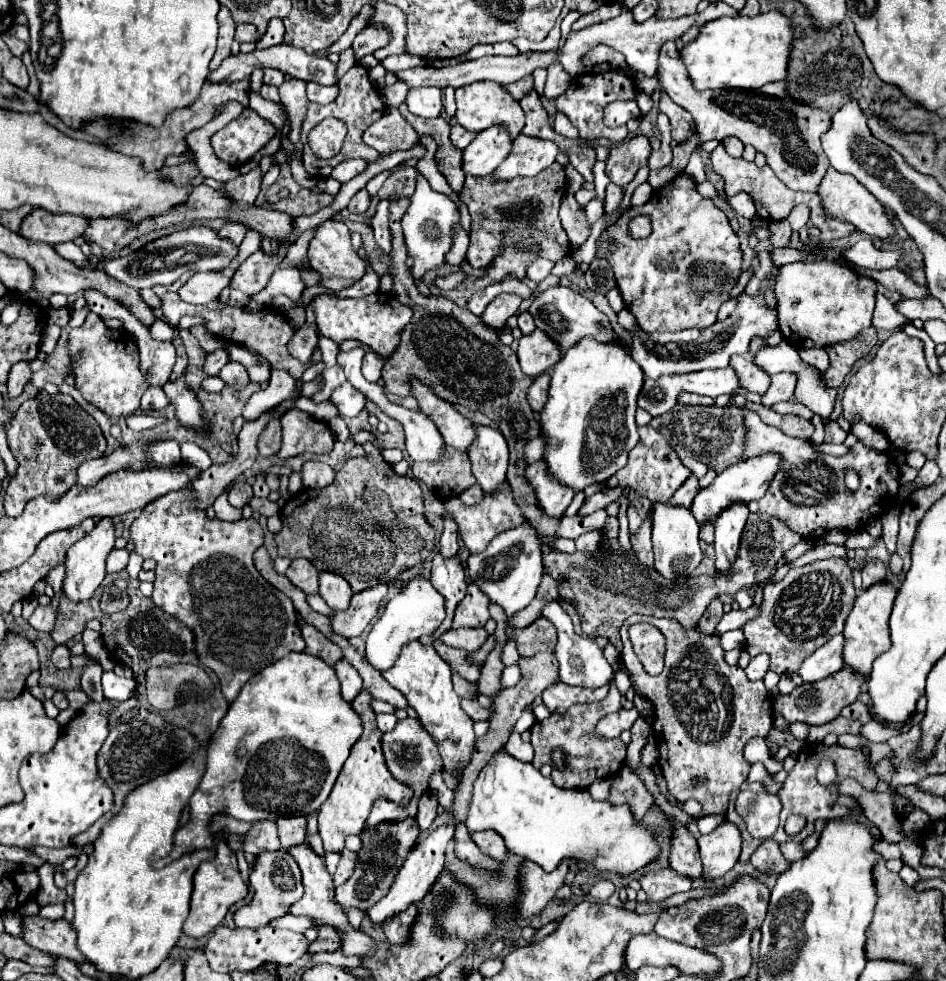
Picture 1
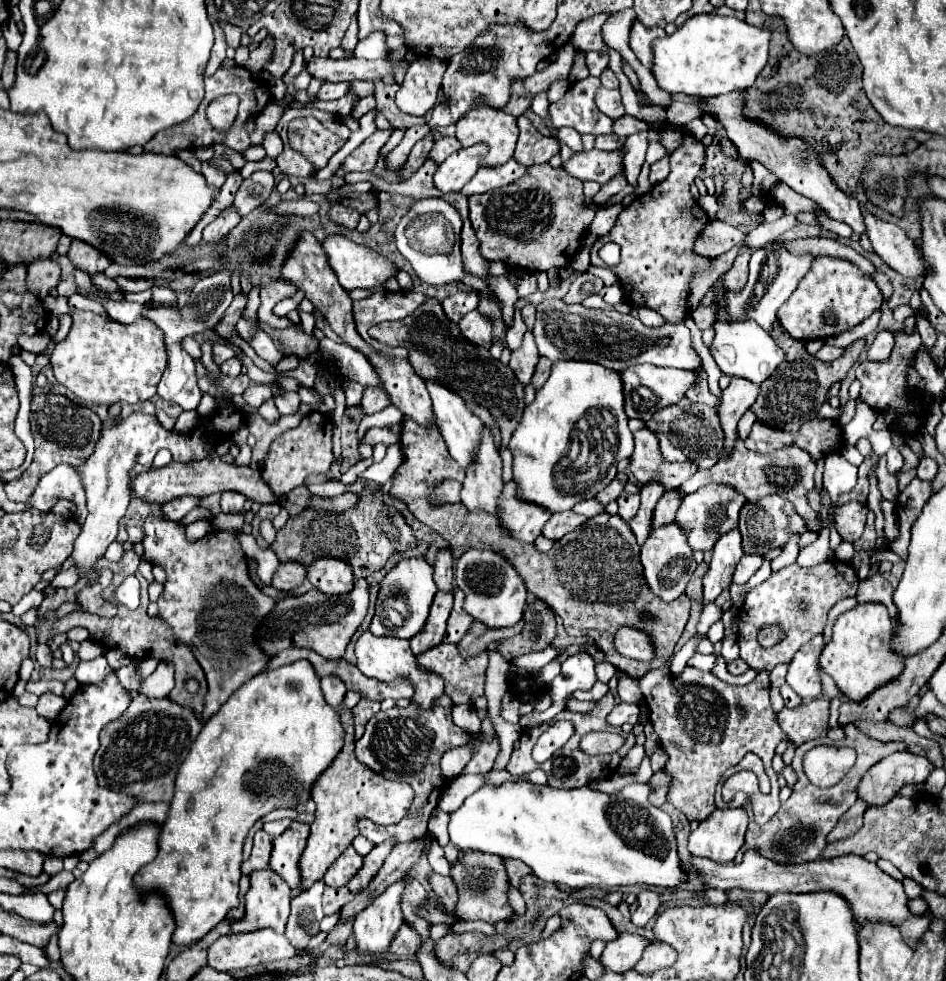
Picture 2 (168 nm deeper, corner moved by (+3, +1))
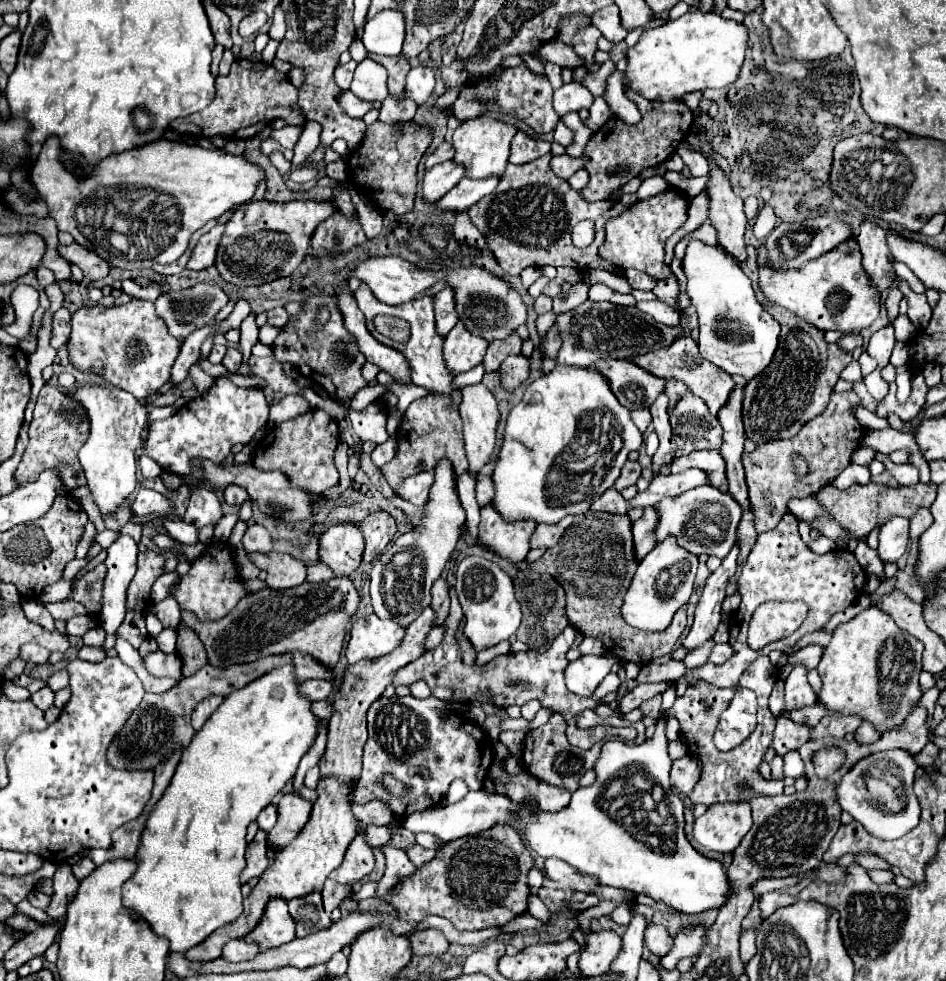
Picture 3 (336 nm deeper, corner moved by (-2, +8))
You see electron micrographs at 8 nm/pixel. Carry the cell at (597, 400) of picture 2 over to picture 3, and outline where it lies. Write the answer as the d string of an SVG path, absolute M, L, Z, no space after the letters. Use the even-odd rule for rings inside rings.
M557 364L553 372L527 386L523 400L507 416L503 444L491 476L495 486L491 504L505 522L533 520L535 524L557 524L567 514L583 514L593 500L615 484L629 452L639 450L641 442L643 436L629 418L629 410L615 400L599 372Z

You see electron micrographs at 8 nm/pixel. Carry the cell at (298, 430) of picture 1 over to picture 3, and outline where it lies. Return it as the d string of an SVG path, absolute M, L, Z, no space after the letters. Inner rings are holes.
M309 410L293 420L285 420L275 426L253 452L253 464L261 470L281 470L289 476L291 484L305 488L313 494L323 494L327 488L339 482L337 468L333 464L333 454L339 444L337 422L325 410Z

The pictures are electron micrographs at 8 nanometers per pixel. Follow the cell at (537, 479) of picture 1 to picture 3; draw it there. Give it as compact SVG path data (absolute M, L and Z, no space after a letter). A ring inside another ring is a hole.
M485 506L479 522L479 544L507 562L519 562L525 560L529 552L527 540L533 530L535 526L531 522L503 524L503 518L493 510L493 506Z

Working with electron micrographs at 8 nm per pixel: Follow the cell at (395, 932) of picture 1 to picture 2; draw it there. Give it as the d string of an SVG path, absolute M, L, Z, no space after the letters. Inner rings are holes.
M402 923L402 927L394 935L388 951L398 957L412 957L418 949L418 943L420 943L418 931L414 931L414 927L410 927L408 923Z

